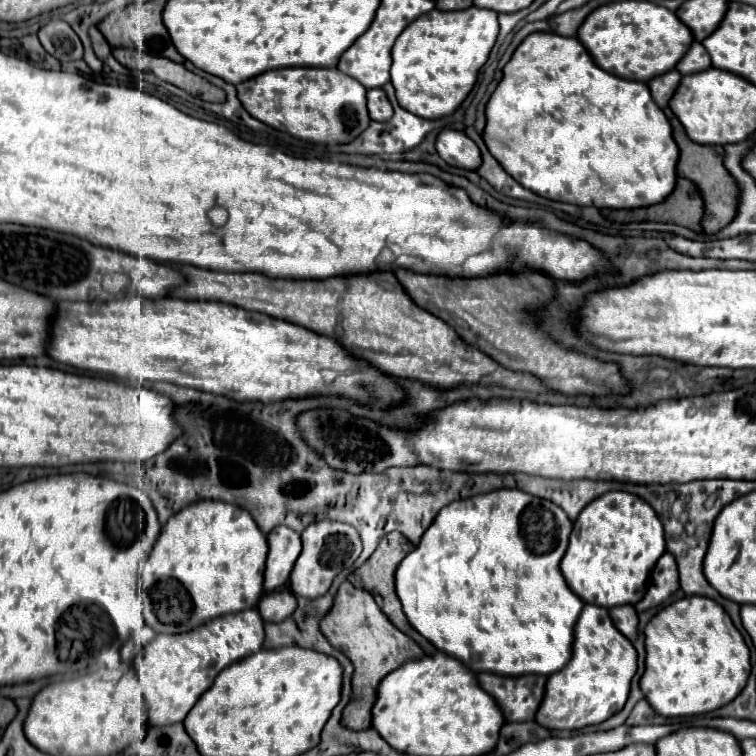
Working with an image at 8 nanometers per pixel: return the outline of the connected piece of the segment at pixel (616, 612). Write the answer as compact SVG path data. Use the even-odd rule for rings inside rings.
M620 605L620 607L612 607L608 613L610 613L616 629L620 629L620 633L624 633L630 641L636 641L636 635L638 635L636 609L632 605Z

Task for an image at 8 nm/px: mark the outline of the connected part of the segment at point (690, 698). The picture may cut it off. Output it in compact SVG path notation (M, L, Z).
M684 597L646 625L646 671L640 687L658 715L686 717L710 713L730 703L750 675L750 649L732 619L710 597Z

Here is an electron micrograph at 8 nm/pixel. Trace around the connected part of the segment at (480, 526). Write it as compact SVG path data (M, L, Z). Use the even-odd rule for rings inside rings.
M498 489L486 495L476 495L476 497L446 505L436 515L436 521L432 521L432 525L426 529L420 545L410 555L404 557L404 561L398 565L398 571L396 571L396 593L402 601L402 607L410 625L416 631L420 631L422 637L426 637L440 651L460 659L464 665L468 665L476 673L488 671L488 673L510 675L510 677L518 677L524 673L540 673L540 675L556 673L556 669L562 669L568 663L568 657L572 657L572 629L576 625L576 617L580 617L580 609L584 607L584 601L570 591L560 571L560 561L566 553L570 531L572 531L572 521L568 519L564 509L560 509L552 501L528 495L520 489Z

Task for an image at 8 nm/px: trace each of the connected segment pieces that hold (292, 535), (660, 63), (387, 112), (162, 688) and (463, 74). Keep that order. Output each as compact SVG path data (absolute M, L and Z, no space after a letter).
M286 525L272 529L266 539L268 539L268 559L264 571L264 589L274 591L288 581L290 571L302 551L302 541L300 533L288 529Z
M618 1L598 7L578 29L578 39L604 71L644 83L674 69L694 43L692 31L672 11L648 1Z
M372 89L368 91L366 95L368 99L368 113L370 113L370 119L374 121L386 121L392 117L392 105L386 97L386 93L382 89Z
M256 609L222 615L188 633L158 635L132 662L148 705L148 723L162 727L184 721L200 695L212 685L214 677L230 663L260 651L262 643L264 621Z
M470 7L464 11L432 9L412 21L392 47L390 77L400 105L420 113L420 117L452 115L468 97L480 67L488 61L498 37L496 17L494 11Z

